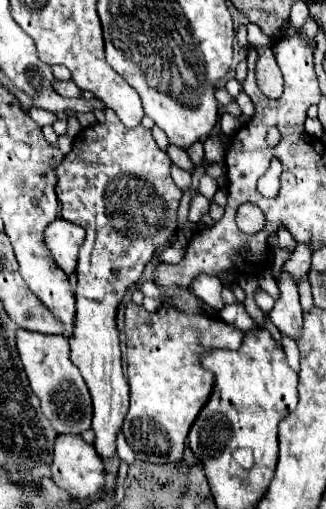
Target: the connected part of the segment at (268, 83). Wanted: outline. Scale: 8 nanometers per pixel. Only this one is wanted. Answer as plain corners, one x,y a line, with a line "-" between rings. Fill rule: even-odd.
249,46
249,48
257,48
259,50
259,64
261,70
257,70
257,86
259,90
267,96
267,98
278,99
283,93
283,75
277,62
275,62
275,54
273,54
273,46

